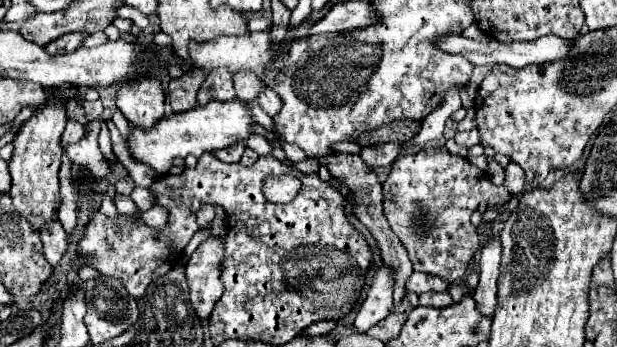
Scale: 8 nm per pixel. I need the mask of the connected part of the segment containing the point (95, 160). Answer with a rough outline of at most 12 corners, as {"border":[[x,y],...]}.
{"border":[[93,132],[77,144],[67,144],[63,152],[77,166],[87,166],[93,176],[109,184],[111,164],[99,150],[97,134]]}

